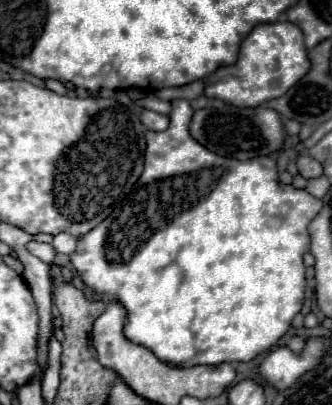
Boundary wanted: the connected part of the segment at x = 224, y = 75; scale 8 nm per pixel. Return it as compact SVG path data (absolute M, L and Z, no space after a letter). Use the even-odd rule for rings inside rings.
M269 22L255 26L241 42L239 58L233 66L219 68L205 88L205 96L219 98L233 106L257 106L265 100L281 98L311 68L303 32L291 22Z

